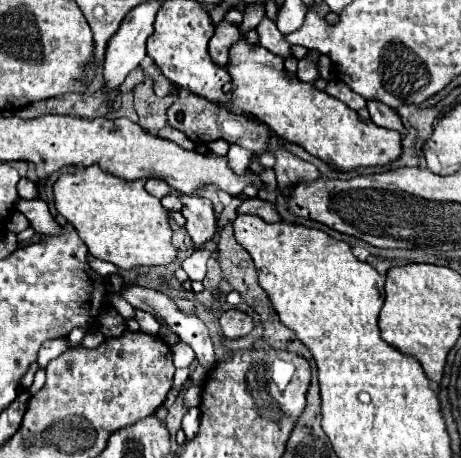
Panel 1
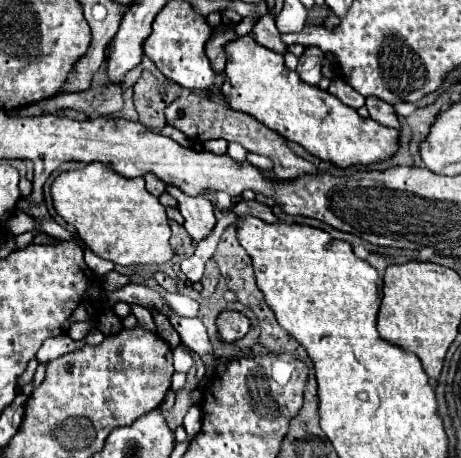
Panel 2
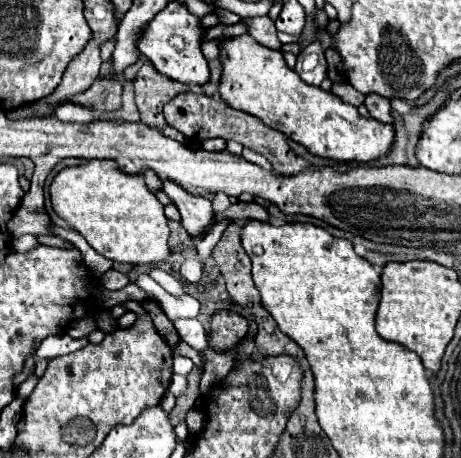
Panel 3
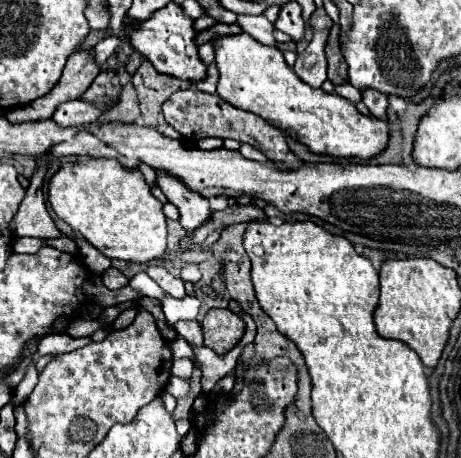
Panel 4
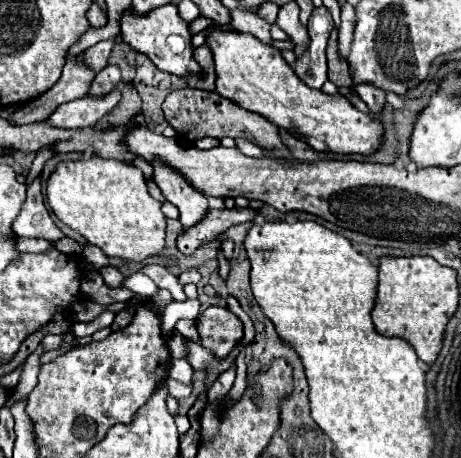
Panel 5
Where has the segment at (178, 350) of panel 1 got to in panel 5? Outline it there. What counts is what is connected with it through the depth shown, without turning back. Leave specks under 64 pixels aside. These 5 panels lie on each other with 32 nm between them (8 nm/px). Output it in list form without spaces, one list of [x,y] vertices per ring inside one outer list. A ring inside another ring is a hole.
[[[186,358],[182,360],[172,360],[172,368],[170,368],[170,378],[176,378],[184,384],[190,384],[190,378],[192,378],[192,366]]]

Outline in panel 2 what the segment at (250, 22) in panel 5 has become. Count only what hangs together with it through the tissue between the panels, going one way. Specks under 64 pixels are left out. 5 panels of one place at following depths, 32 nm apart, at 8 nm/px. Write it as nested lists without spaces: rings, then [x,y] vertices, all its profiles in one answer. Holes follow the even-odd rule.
[[[264,14],[258,22],[256,22],[256,26],[254,26],[254,30],[252,30],[252,36],[256,38],[256,42],[258,44],[262,44],[262,46],[266,46],[266,48],[270,48],[270,50],[274,50],[274,52],[278,52],[278,54],[286,54],[288,50],[288,46],[280,40],[280,32],[278,32],[278,28],[276,28],[276,24],[274,24],[274,18],[272,16],[268,16],[268,14]]]

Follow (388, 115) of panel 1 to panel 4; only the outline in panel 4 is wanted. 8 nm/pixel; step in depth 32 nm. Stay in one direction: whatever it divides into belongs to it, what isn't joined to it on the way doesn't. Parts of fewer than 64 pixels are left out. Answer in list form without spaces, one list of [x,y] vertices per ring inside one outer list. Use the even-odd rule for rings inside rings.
[[[366,90],[366,92],[362,92],[362,102],[368,106],[368,110],[370,110],[372,116],[376,116],[380,120],[388,120],[388,114],[386,114],[386,110],[388,110],[388,98],[384,98],[382,94],[378,94],[374,90],[370,90],[370,92]]]

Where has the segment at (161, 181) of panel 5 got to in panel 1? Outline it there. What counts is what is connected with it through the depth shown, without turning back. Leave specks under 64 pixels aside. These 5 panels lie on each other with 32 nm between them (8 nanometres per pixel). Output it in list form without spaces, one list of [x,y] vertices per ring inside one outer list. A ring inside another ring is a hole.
[[[174,192],[182,204],[182,214],[186,216],[186,230],[194,242],[194,248],[200,250],[206,242],[214,240],[216,236],[216,216],[212,210],[212,202],[200,196],[184,196],[180,192]]]

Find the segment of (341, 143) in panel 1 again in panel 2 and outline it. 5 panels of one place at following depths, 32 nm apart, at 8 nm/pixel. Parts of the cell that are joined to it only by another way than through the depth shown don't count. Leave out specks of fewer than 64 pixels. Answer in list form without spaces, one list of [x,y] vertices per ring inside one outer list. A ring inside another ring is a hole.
[[[250,36],[234,40],[226,46],[226,52],[228,60],[224,72],[228,80],[222,86],[222,94],[228,106],[254,116],[274,132],[280,132],[286,140],[304,146],[312,156],[332,162],[338,168],[350,168],[384,162],[398,152],[398,130],[380,126],[372,118],[364,120],[336,96],[302,82],[296,72],[284,66],[282,54],[256,44]]]

